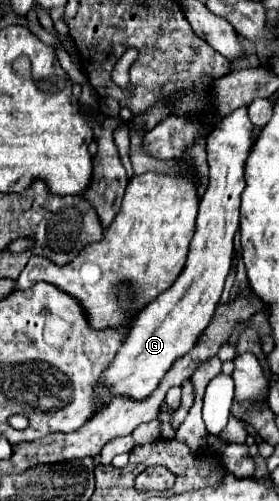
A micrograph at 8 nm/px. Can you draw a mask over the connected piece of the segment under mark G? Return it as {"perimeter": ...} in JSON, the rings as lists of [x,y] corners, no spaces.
{"perimeter":[[[243,105],[231,115],[223,117],[219,125],[207,135],[209,185],[199,205],[197,231],[189,247],[187,265],[177,277],[177,281],[135,317],[135,323],[131,325],[125,343],[103,373],[103,387],[99,389],[103,407],[115,395],[129,395],[139,399],[155,391],[155,387],[171,369],[175,359],[189,353],[203,329],[209,325],[231,267],[233,239],[239,231],[239,195],[245,189],[243,165],[253,145],[253,131],[255,127],[249,121],[247,107]]]}

